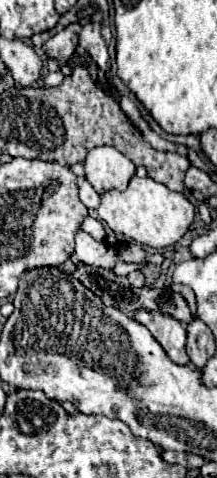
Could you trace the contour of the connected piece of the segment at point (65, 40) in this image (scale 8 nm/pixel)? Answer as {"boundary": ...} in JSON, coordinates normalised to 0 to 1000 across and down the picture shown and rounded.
{"boundary":[[[327,48],[309,52],[281,69],[244,73],[207,94],[198,94],[198,107],[226,123],[253,123],[272,132],[272,140],[290,140],[327,115],[346,111],[346,98],[355,98],[355,69],[373,65],[373,52],[364,48]]]}

